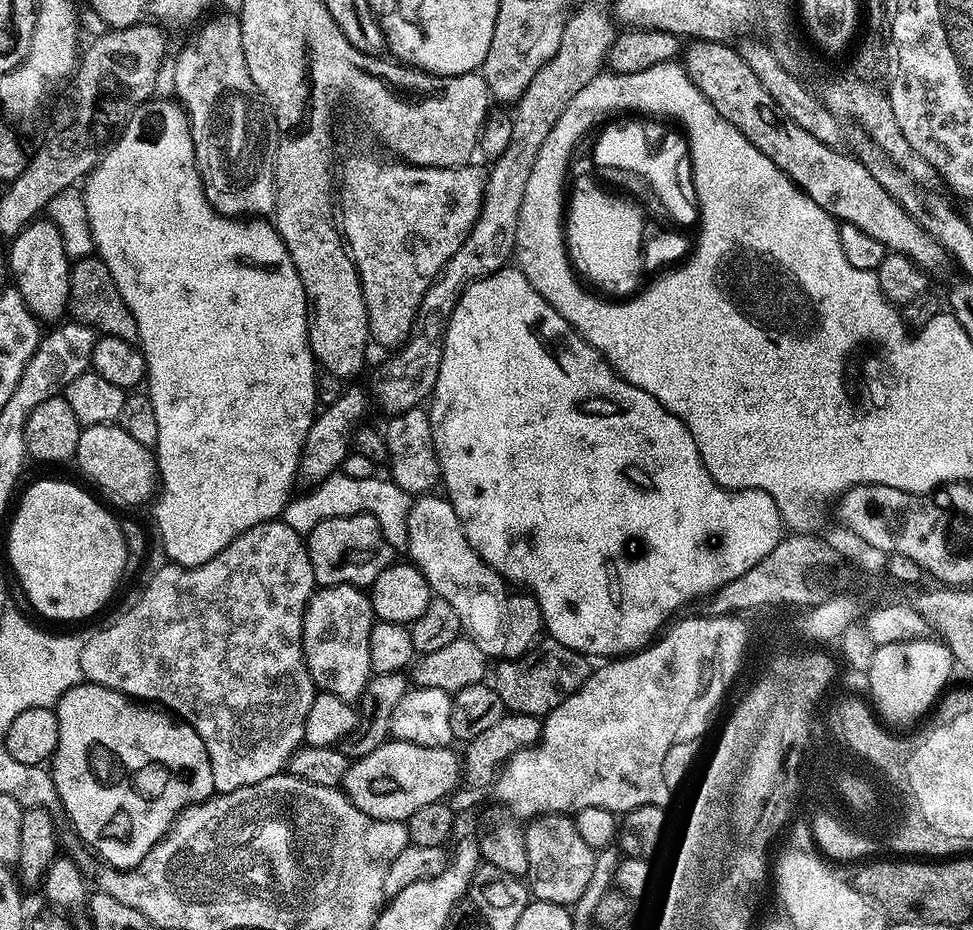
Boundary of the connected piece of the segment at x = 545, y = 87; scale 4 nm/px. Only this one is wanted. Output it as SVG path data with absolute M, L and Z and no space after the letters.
M584 8L575 12L565 21L558 52L534 76L526 94L514 105L514 131L506 151L497 160L491 161L484 181L484 201L480 207L480 218L470 230L468 237L454 250L436 281L422 294L418 314L412 323L412 333L399 350L380 368L380 376L372 380L370 396L391 418L411 408L421 407L431 397L438 382L438 370L442 366L444 335L450 314L458 306L458 298L476 280L494 274L513 259L516 250L518 214L522 206L522 194L526 194L526 182L534 168L534 161L542 142L558 122L562 112L578 91L587 82L599 75L607 54L616 37L611 17L596 8Z

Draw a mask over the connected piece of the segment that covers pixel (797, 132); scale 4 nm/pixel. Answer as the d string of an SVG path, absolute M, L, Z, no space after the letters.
M692 40L683 49L682 67L694 86L702 90L714 110L726 118L746 139L770 162L774 162L806 193L822 210L826 210L837 221L858 226L866 230L870 238L878 238L888 252L900 252L917 266L933 270L946 260L946 253L936 239L896 201L870 174L863 159L852 157L848 152L839 152L824 144L814 134L802 130L802 126L791 124L777 108L774 98L766 94L766 86L758 82L758 74L746 66L735 47L718 40Z

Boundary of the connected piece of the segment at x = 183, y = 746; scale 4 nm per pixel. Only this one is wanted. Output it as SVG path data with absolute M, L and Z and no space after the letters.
M81 682L78 686L66 690L66 694L62 694L62 698L54 706L54 711L58 718L58 746L50 761L50 771L56 787L59 807L64 807L64 812L68 815L73 830L104 859L103 863L107 867L123 870L133 868L138 862L142 862L142 858L146 858L146 854L168 832L168 827L176 821L176 815L183 808L189 808L192 804L200 804L216 792L214 770L210 770L210 754L206 754L206 746L202 738L198 738L196 731L187 722L173 716L163 707L141 702L101 684Z

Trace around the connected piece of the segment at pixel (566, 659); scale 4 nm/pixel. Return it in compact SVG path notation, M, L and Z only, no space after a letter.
M544 638L524 655L499 661L495 665L494 687L508 712L544 718L583 686L594 670L593 665L588 664L591 664L589 657L578 650L570 650L570 646L562 646L562 642Z

